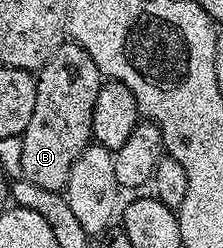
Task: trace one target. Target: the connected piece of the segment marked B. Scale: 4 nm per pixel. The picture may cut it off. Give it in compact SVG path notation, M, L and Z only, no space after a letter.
M66 41L36 76L37 92L31 121L23 141L23 173L28 182L58 193L68 185L68 174L93 139L91 113L103 82L101 70L78 43Z

